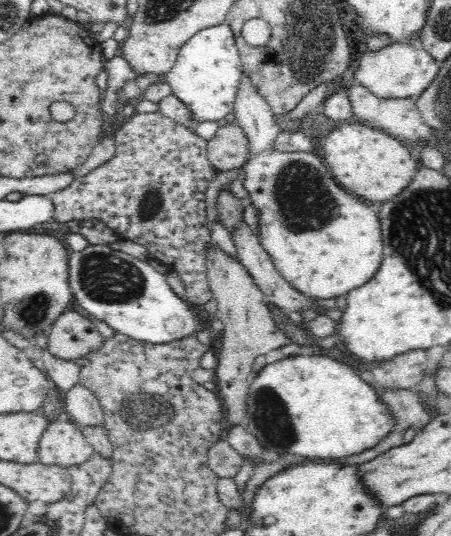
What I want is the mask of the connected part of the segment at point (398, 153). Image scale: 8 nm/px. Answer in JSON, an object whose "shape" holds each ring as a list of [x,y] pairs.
{"shape":[[[358,119],[338,122],[337,127],[327,134],[324,138],[324,144],[320,144],[320,146],[322,146],[320,148],[321,157],[326,166],[330,166],[336,182],[340,186],[344,186],[346,190],[350,190],[350,192],[354,192],[366,200],[372,200],[372,202],[388,202],[390,198],[398,196],[410,184],[410,180],[414,178],[414,174],[421,167],[400,141],[379,129],[364,125]]]}

